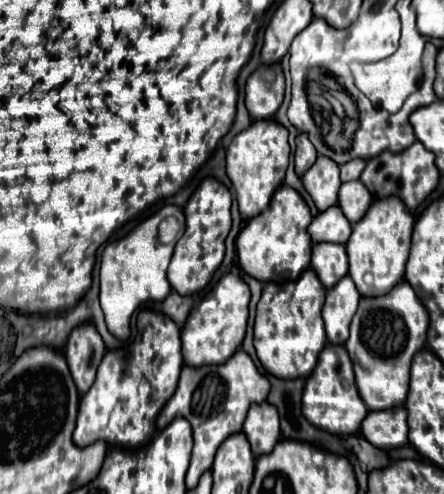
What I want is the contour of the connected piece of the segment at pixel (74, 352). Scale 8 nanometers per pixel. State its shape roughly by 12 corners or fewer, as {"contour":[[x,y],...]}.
{"contour":[[93,324],[71,332],[65,358],[79,394],[91,388],[106,346]]}

